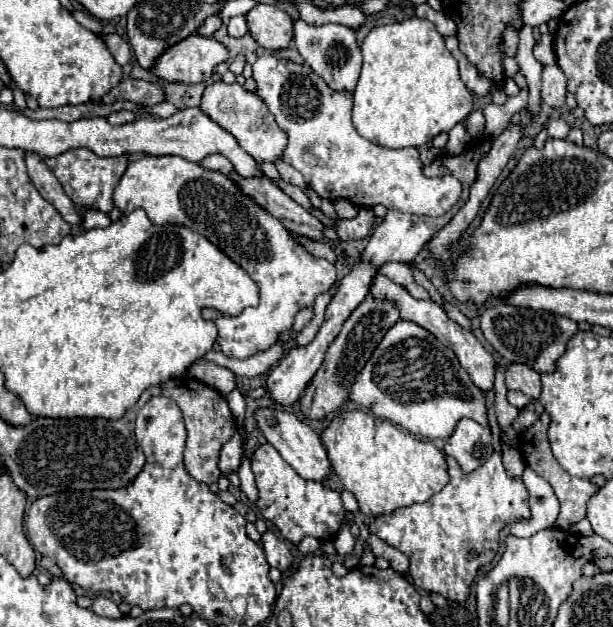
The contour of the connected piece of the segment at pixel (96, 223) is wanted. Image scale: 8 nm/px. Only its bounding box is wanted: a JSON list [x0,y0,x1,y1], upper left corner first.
[82,210,110,230]

